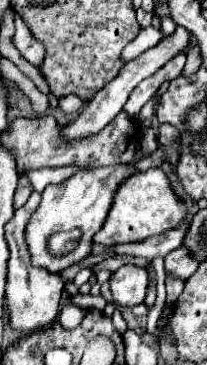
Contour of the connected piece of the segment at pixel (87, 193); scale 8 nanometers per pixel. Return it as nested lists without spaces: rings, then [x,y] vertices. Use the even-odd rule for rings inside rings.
[[[158,147],[150,157],[138,161],[134,167],[126,167],[126,165],[114,165],[114,167],[96,167],[92,171],[80,171],[74,177],[66,179],[64,183],[58,185],[50,185],[42,191],[42,201],[38,205],[38,209],[34,211],[34,215],[30,217],[28,225],[26,225],[26,245],[28,245],[28,253],[30,253],[30,261],[36,267],[44,267],[50,273],[60,273],[64,269],[68,269],[70,265],[82,261],[86,255],[90,255],[92,251],[92,235],[102,227],[102,221],[106,221],[106,213],[110,209],[110,201],[114,197],[114,189],[118,189],[118,185],[138,173],[138,171],[146,171],[150,167],[160,167],[162,163],[178,163],[180,157],[180,149],[182,147]],[[70,229],[80,229],[82,235],[78,239],[78,245],[74,251],[70,251],[68,255],[52,255],[48,251],[48,239],[58,233],[58,231],[70,231]]]

